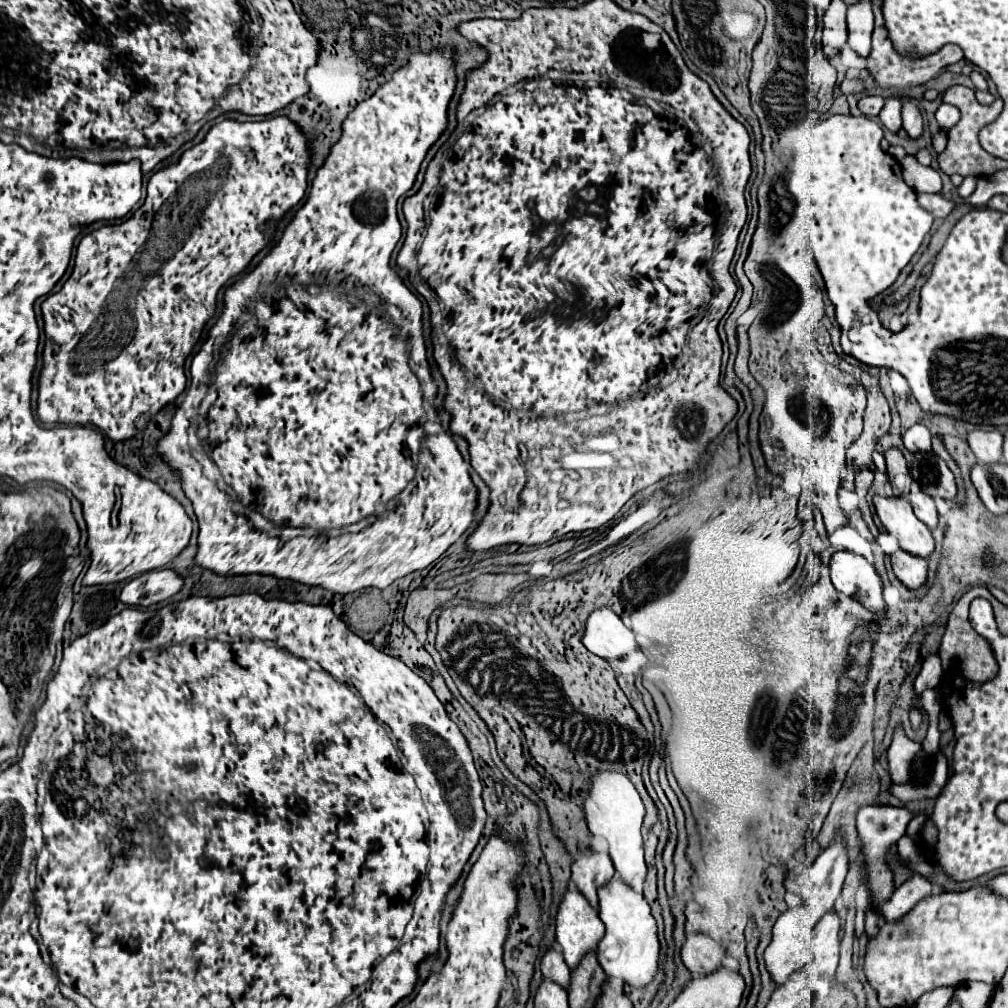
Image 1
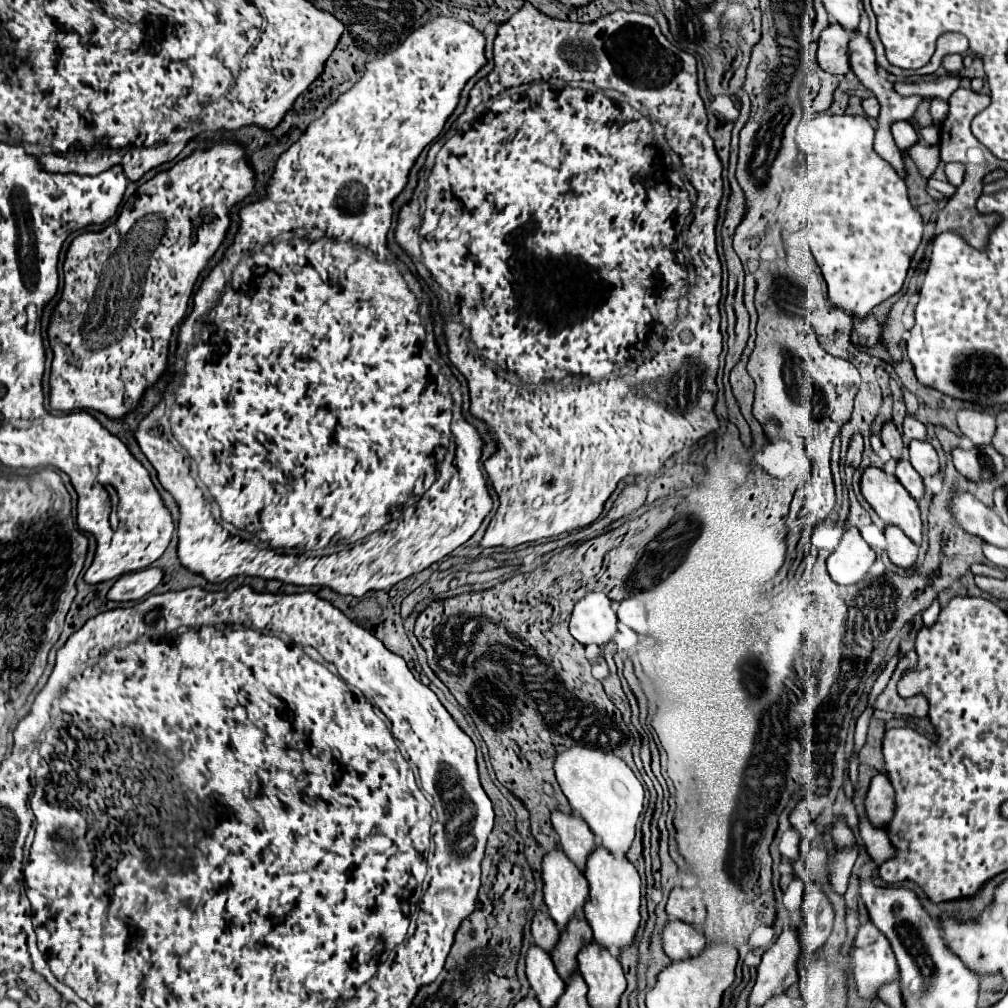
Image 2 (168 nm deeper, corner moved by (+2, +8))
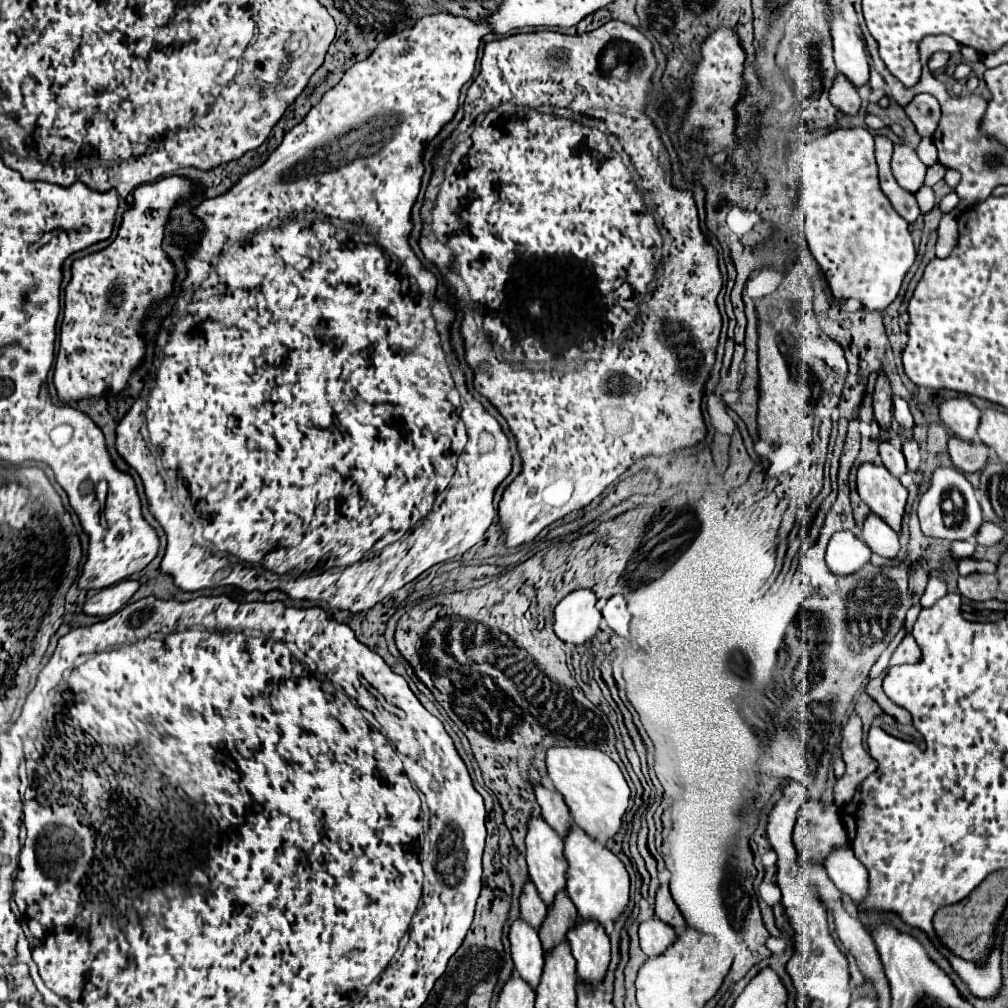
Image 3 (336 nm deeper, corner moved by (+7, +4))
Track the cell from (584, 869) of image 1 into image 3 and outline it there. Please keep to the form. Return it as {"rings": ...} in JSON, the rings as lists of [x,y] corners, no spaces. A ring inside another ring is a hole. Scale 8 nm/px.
{"rings":[[[533,784],[535,788],[535,796],[537,796],[537,804],[541,806],[541,816],[545,822],[549,822],[549,826],[559,834],[565,836],[565,832],[571,826],[571,816],[567,810],[565,800],[561,798],[559,792],[549,790],[541,784]]]}

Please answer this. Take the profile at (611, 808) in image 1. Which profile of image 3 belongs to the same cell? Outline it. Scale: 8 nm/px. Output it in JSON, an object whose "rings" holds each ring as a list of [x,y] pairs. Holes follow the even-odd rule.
{"rings":[[[549,748],[547,772],[555,788],[563,794],[569,812],[589,836],[609,840],[621,828],[621,818],[629,808],[629,786],[619,766],[601,750],[595,748]]]}

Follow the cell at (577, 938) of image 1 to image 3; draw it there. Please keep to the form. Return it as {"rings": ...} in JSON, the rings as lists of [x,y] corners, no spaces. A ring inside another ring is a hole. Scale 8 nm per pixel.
{"rings":[[[531,814],[527,820],[525,858],[529,866],[529,878],[537,886],[541,898],[549,906],[559,890],[565,888],[565,858],[563,838],[539,816]]]}

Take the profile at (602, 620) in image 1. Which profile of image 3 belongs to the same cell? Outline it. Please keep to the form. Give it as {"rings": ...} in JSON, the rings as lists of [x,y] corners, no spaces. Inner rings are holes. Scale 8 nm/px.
{"rings":[[[591,590],[569,592],[553,610],[553,630],[567,644],[585,644],[599,630],[601,612],[595,608],[597,596]]]}

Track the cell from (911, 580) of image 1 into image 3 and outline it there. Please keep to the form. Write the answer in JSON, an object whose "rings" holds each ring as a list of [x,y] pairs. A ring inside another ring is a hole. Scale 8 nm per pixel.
{"rings":[[[869,514],[863,524],[863,538],[865,544],[883,558],[895,558],[899,552],[899,538],[893,528],[889,528],[881,518]]]}

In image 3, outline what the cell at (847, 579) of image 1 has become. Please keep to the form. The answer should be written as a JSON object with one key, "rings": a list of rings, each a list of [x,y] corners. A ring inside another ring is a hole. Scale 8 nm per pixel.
{"rings":[[[851,530],[835,532],[827,546],[827,566],[833,574],[847,576],[863,568],[871,558],[871,550]]]}

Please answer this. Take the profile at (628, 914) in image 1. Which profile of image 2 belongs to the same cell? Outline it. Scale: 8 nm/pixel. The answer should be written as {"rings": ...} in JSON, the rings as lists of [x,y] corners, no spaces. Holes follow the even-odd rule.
{"rings":[[[598,846],[588,862],[584,872],[590,884],[590,898],[584,906],[584,916],[594,930],[594,940],[606,950],[626,950],[632,946],[640,930],[640,876],[632,862],[614,858],[606,848]]]}

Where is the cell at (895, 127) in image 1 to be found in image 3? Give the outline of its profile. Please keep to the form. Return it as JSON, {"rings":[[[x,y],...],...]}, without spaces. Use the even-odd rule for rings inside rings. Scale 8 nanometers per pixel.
{"rings":[[[897,142],[891,166],[893,166],[893,174],[895,174],[897,184],[905,192],[915,196],[919,192],[919,188],[923,186],[925,170],[927,170],[927,166],[919,160],[915,150],[905,146],[905,144],[901,144],[901,142]]]}

